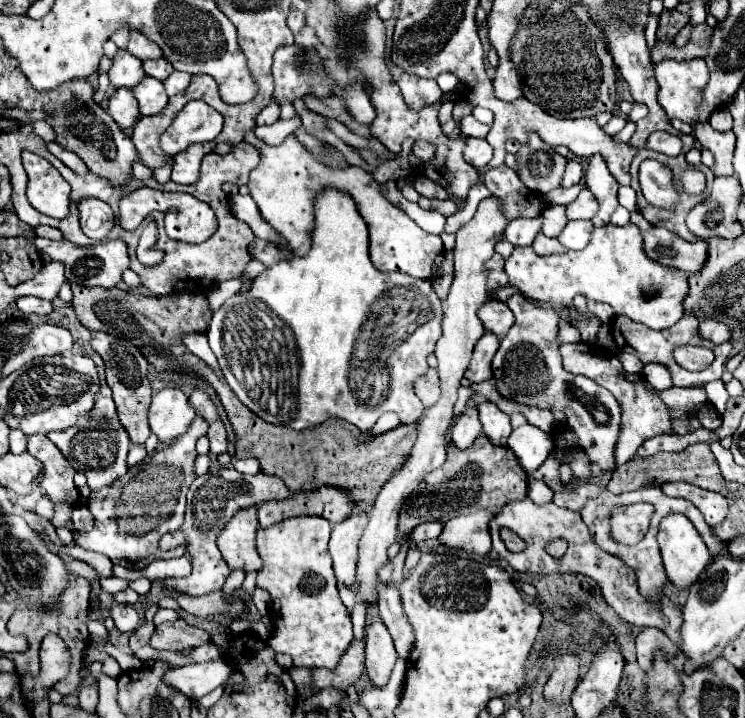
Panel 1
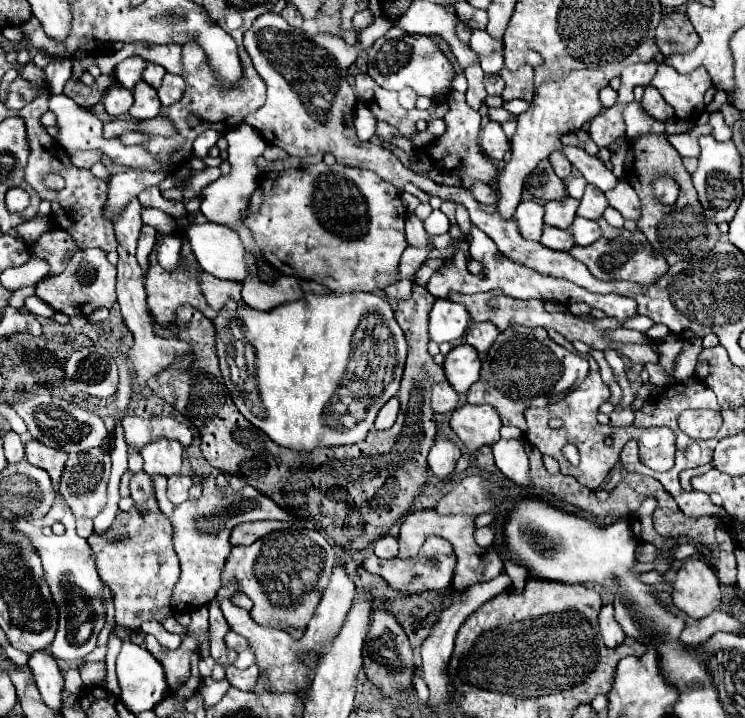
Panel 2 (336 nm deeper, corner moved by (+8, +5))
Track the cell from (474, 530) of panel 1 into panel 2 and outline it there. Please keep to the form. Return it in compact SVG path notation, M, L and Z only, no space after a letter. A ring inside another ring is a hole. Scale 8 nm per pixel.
M428 537L424 547L420 549L420 555L408 561L402 561L398 557L394 559L378 559L376 555L370 555L362 561L362 567L372 573L382 577L392 589L396 589L402 595L414 595L414 593L424 593L424 591L440 591L446 589L452 581L456 557L452 551L452 545L444 541L442 537Z

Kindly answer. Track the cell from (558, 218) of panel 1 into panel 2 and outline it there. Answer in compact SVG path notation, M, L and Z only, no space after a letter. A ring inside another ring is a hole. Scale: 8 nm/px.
M564 197L562 201L548 201L544 207L546 207L546 215L544 215L546 225L568 229L576 217L578 201L572 197Z

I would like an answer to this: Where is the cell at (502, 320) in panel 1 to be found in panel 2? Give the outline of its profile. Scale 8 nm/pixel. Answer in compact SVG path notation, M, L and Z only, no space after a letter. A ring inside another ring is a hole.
M472 323L466 331L466 343L472 345L480 355L486 355L490 351L490 345L496 341L498 329L492 323Z

